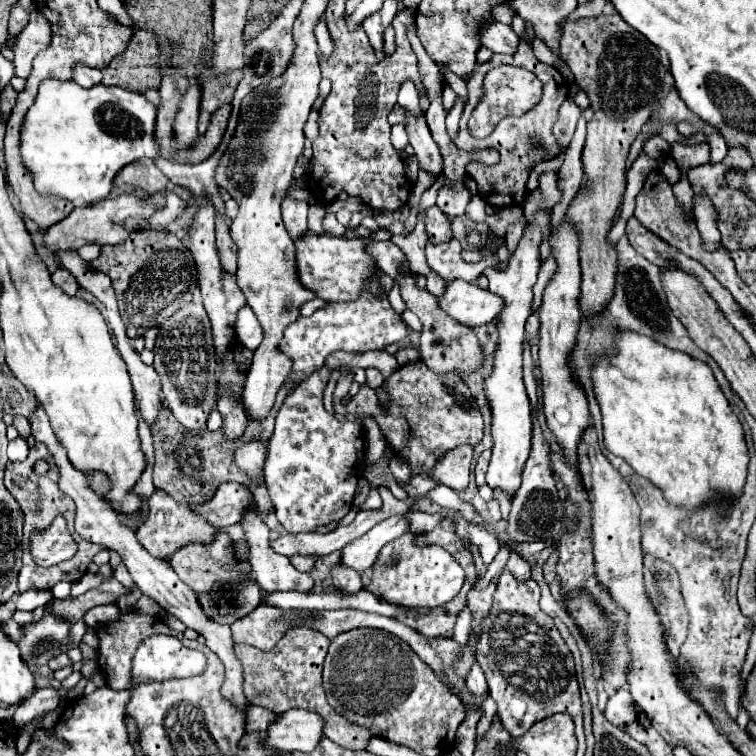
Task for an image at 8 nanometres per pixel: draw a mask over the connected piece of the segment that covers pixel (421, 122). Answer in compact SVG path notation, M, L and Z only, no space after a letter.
M407 112L405 130L409 134L409 144L415 150L415 158L419 160L419 168L437 180L437 176L441 176L441 172L443 172L443 156L431 138L425 116L415 118Z

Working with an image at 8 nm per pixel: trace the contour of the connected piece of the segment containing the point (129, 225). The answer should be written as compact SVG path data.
M111 192L111 196L107 196L101 202L89 204L89 206L81 206L75 208L65 220L49 226L43 232L43 244L45 248L49 248L51 252L57 250L73 250L79 248L81 244L121 244L129 238L131 232L139 230L141 224L147 222L149 216L153 216L155 208L149 204L149 198L139 198L133 194L115 194Z

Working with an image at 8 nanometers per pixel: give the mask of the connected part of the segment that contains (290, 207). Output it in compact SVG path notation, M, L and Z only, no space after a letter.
M285 198L281 204L285 228L293 240L297 236L305 236L307 232L307 208L307 202L297 202L291 198Z

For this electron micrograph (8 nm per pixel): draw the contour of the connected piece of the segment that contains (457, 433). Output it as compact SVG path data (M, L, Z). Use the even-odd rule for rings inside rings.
M423 360L401 366L385 380L389 390L387 414L377 404L377 390L361 386L359 394L347 404L349 414L371 414L381 426L381 432L397 456L411 464L413 474L427 472L433 464L459 444L479 444L483 438L483 418L471 390L455 374L435 374L425 368Z

